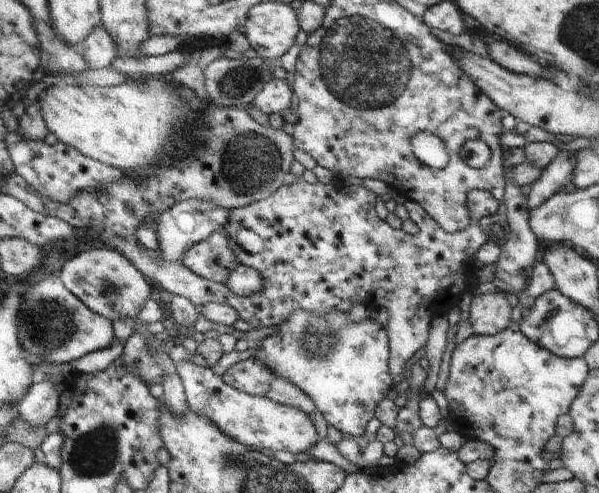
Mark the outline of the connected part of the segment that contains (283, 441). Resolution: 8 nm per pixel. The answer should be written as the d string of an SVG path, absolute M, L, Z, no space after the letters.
M180 361L176 363L176 369L186 385L186 395L190 401L190 407L198 413L210 417L222 429L228 437L234 437L236 441L248 445L250 449L258 451L260 447L268 447L272 451L290 451L292 455L306 457L320 441L318 429L304 409L288 407L282 403L276 403L268 397L256 397L250 393L242 393L228 385L224 377L218 377L210 367L196 365L194 361Z

